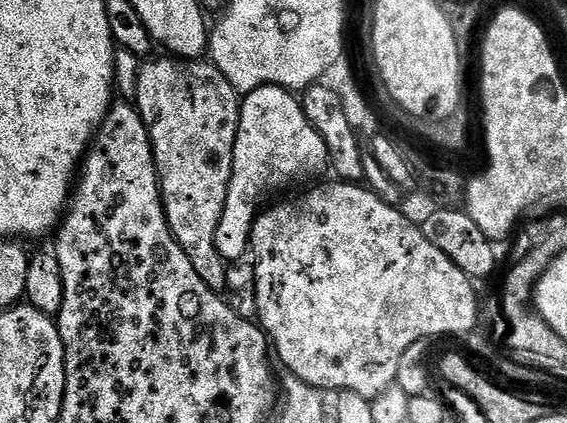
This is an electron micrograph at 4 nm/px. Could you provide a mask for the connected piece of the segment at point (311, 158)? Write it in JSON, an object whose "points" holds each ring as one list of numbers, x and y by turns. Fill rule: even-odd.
{"points":[[267,84,246,92,239,108,239,132,233,149,231,180,227,200,217,225,217,253,228,264,248,254,251,225,259,202,286,183,307,179,328,166,325,141,305,117,302,102,284,87],[256,206,256,207,255,207]]}

